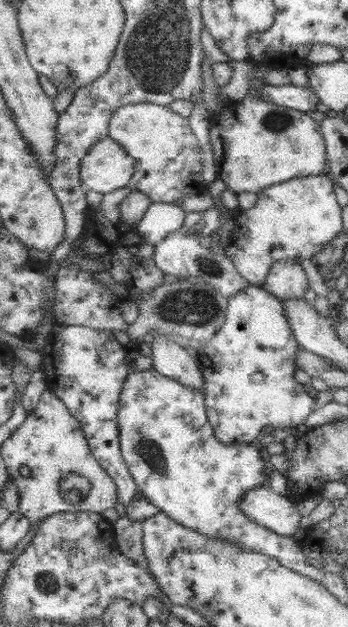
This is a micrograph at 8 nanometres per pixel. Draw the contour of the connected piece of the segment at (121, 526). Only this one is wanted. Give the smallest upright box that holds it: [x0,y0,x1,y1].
[112,502,149,570]

